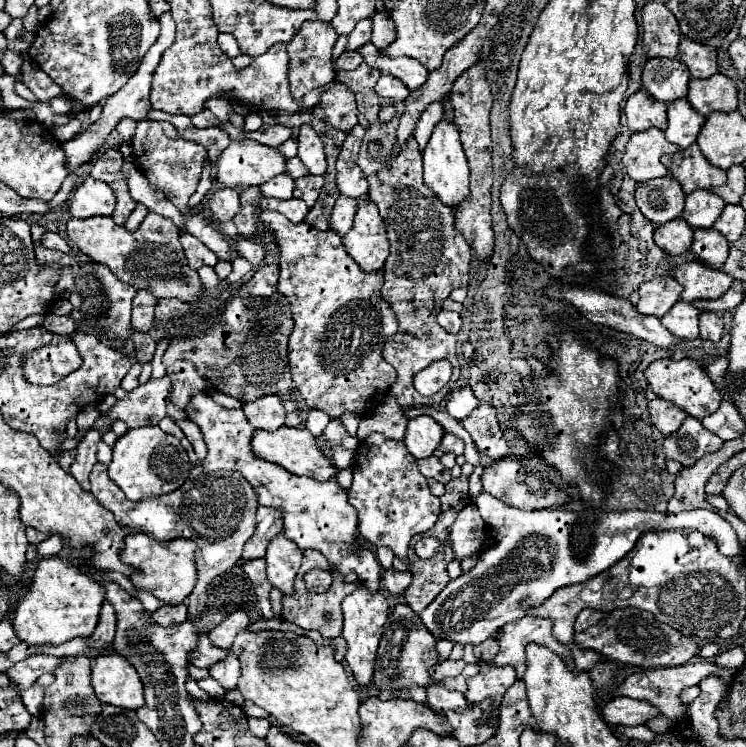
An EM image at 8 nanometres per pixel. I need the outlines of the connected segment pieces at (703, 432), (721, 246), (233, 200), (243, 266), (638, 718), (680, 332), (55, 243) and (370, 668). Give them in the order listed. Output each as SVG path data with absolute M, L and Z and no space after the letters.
M686 417L682 427L674 433L668 435L664 441L664 455L668 459L680 461L684 467L692 465L706 453L714 453L722 447L722 439L714 435L712 431L704 429L700 419L696 417Z
M696 229L692 253L706 265L720 269L728 259L728 241L716 229Z
M230 187L214 191L208 207L210 207L212 217L216 221L232 221L238 215L238 211L240 211L238 191L236 189L230 189Z
M236 257L234 261L232 261L232 273L228 275L228 283L236 283L236 281L240 281L242 279L242 275L244 273L248 273L252 269L252 265L246 261L246 259L242 259L242 257Z
M616 697L602 707L600 715L608 725L642 725L648 719L656 717L658 711L646 701Z
M680 301L674 305L660 321L662 325L678 339L696 339L698 337L698 309Z
M46 231L46 233L42 235L42 245L44 245L46 249L58 249L58 251L62 251L62 253L70 253L70 245L68 245L68 241L62 239L58 233L50 233L50 231Z
M360 585L352 595L348 595L342 601L342 611L344 611L344 629L342 629L342 637L348 643L348 653L346 653L346 661L354 673L354 679L358 681L358 685L366 687L372 683L372 675L374 675L374 663L376 663L376 651L378 651L378 643L382 637L382 627L388 619L388 599L382 593L370 593L366 591L364 585Z

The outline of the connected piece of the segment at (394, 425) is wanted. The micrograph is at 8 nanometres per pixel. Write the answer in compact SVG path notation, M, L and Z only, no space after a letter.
M386 395L386 399L382 399L380 407L370 417L362 417L356 437L366 439L370 433L376 431L376 433L382 433L390 439L402 441L404 431L406 431L406 423L408 423L408 419L404 417L398 403L394 403L394 397Z

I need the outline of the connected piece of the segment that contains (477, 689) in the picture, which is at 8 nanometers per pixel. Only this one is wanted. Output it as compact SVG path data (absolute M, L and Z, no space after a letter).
M465 645L463 647L462 659L469 663L480 665L478 675L468 679L468 691L466 691L466 699L468 703L480 703L486 697L494 699L494 711L498 713L498 705L502 695L506 693L506 689L516 681L516 671L510 665L498 667L494 663L484 663L480 661L473 652L473 646Z

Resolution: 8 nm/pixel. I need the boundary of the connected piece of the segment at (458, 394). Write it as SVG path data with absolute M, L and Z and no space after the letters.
M468 385L464 387L456 387L446 401L446 411L454 417L454 419L464 419L470 415L470 411L478 405L478 399L474 397L472 389Z

